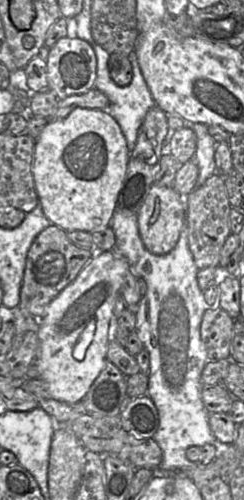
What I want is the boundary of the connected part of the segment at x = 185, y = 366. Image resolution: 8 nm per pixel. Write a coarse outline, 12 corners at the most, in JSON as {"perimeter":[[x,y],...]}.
{"perimeter":[[115,208],[115,248],[147,284],[135,331],[150,356],[152,439],[166,471],[215,445],[201,399],[209,305],[186,227],[169,253]]}

